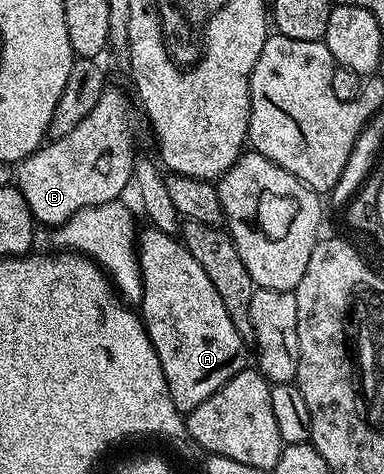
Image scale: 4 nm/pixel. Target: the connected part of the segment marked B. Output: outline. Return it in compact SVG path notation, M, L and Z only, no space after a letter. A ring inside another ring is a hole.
M110 86L104 94L100 94L100 102L96 102L92 114L88 114L88 118L84 118L84 122L80 122L72 134L43 143L30 156L18 161L16 186L20 194L24 194L24 202L28 202L28 210L39 225L57 226L68 222L76 210L119 199L123 195L121 192L131 187L135 159L134 132L130 129L130 100L120 89Z

